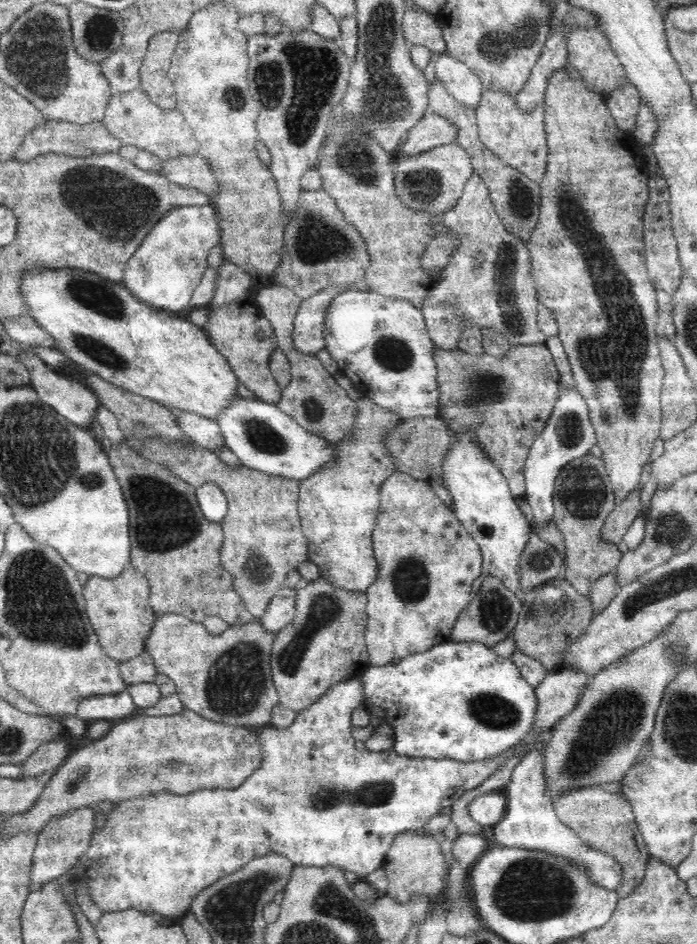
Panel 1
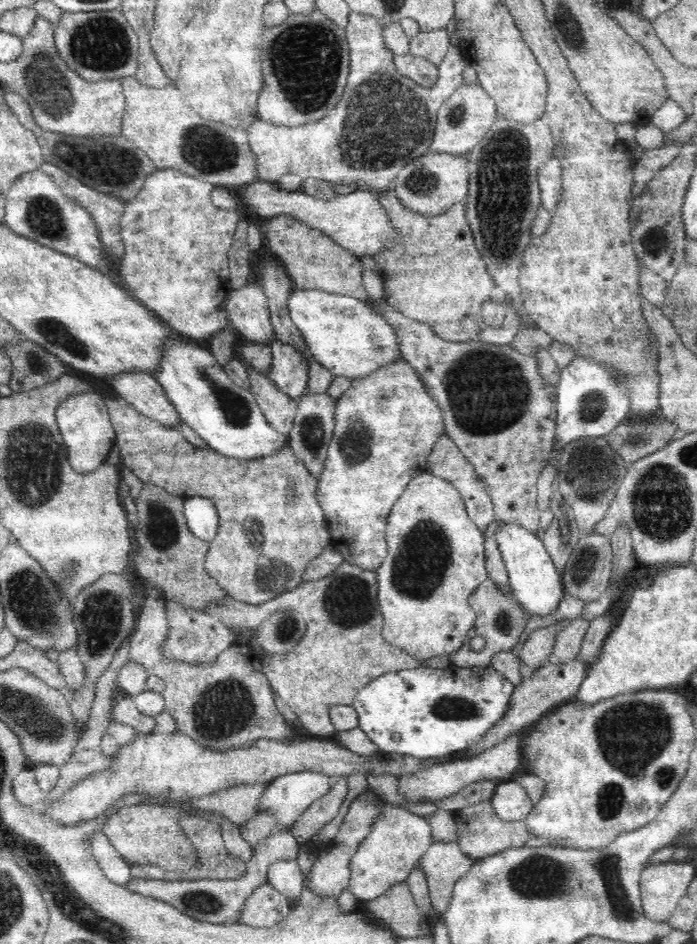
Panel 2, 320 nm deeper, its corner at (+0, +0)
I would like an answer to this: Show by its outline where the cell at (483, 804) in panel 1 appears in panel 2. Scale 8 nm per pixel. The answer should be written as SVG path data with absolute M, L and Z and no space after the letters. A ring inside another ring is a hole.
M506 781L497 788L490 804L498 818L510 821L522 821L533 809L532 799L518 783Z

